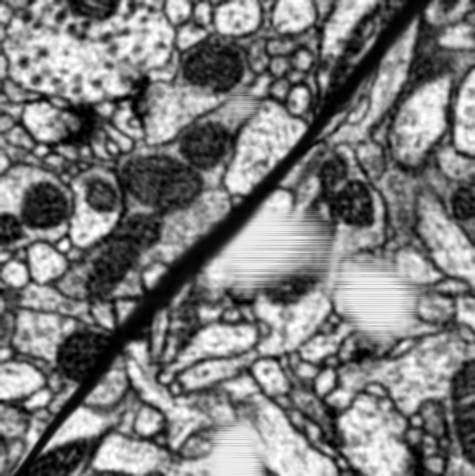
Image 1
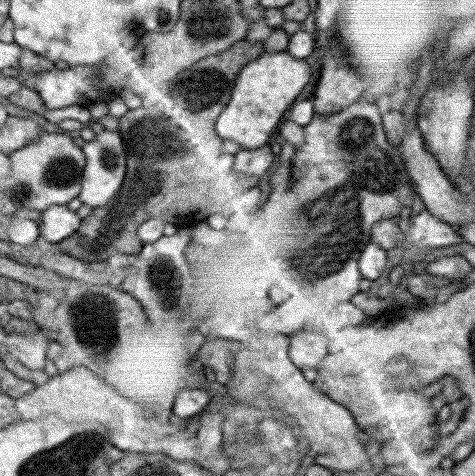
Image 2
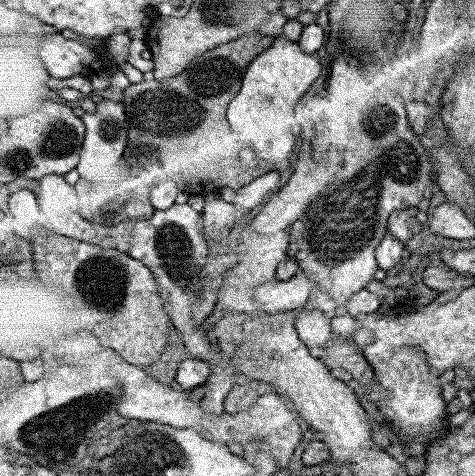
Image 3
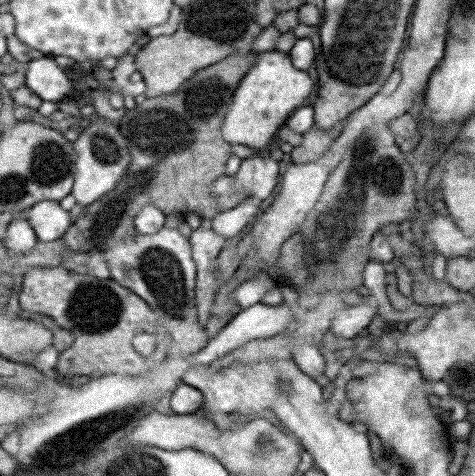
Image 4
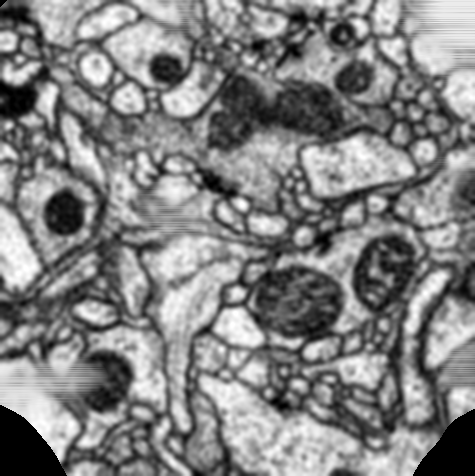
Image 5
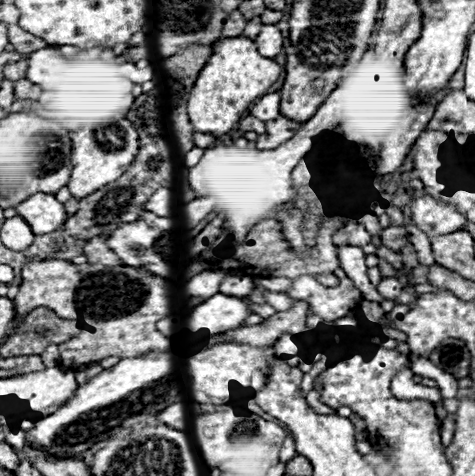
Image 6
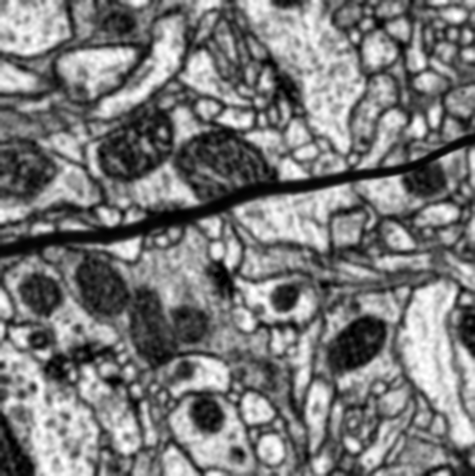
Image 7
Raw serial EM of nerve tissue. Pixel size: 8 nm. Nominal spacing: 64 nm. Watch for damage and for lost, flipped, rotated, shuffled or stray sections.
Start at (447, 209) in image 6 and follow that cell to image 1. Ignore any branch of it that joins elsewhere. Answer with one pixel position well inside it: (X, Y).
(413, 268)

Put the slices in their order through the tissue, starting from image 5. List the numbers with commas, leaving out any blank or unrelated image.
5, 7, 2, 3, 1, 4, 6

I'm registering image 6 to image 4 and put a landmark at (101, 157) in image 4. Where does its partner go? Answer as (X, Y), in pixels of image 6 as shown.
(104, 145)

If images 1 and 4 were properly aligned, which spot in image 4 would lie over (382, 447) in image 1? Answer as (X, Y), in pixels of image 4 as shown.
(410, 414)

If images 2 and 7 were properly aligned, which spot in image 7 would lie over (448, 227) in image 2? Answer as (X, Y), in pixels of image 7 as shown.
(188, 49)

